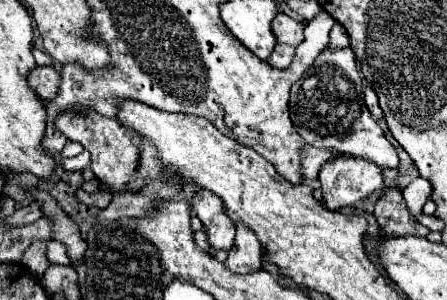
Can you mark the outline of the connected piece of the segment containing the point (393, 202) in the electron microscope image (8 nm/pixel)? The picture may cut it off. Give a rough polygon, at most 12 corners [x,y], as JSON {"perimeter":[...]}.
{"perimeter":[[388,188],[374,216],[386,234],[426,236],[402,192]]}

